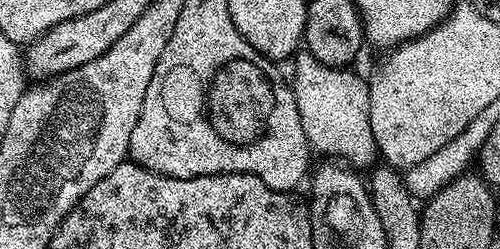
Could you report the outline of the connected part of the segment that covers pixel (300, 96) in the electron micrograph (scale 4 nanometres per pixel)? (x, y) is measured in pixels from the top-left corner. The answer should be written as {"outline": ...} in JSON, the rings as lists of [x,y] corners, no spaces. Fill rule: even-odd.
{"outline":[[[304,49],[298,50],[294,54],[293,81],[291,77],[291,88],[293,98],[296,100],[296,109],[299,111],[300,122],[303,125],[304,134],[310,146],[325,155],[331,155],[333,159],[342,159],[352,168],[370,168],[377,159],[378,151],[374,135],[371,132],[370,123],[370,91],[369,84],[364,76],[359,77],[351,69],[337,69],[327,67],[319,62],[313,55]]]}

